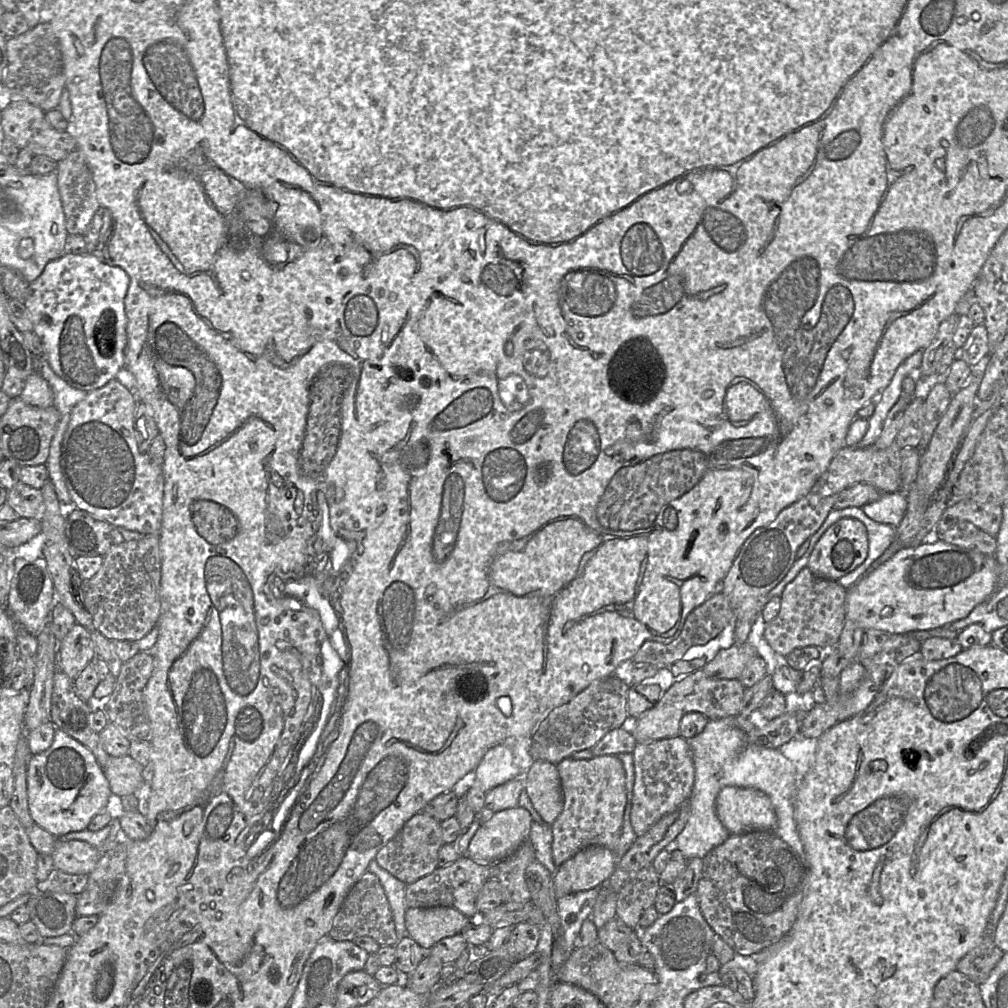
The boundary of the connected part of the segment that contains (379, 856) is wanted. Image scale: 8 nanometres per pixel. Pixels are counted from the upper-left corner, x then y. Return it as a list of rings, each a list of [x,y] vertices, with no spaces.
[[[418,812],[377,852],[374,859],[381,868],[405,884],[426,876],[438,867],[438,852],[444,844],[440,822],[424,812]]]

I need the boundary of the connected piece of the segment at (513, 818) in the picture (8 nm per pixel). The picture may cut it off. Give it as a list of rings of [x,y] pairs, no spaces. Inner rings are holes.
[[[519,806],[498,811],[481,824],[463,856],[477,863],[500,861],[529,840],[532,822],[530,812]]]

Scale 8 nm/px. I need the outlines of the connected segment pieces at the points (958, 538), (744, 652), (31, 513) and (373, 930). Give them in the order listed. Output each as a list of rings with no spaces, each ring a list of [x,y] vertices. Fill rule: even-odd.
[[[960,522],[939,536],[939,539],[962,548],[995,556],[996,537],[982,531],[970,522]]]
[[[747,642],[735,644],[720,650],[701,670],[714,679],[739,679],[749,660],[756,655],[756,649]]]
[[[18,482],[8,490],[6,504],[8,504],[20,518],[39,519],[44,510],[44,500],[40,489],[32,488]]]
[[[366,871],[352,887],[332,920],[328,936],[336,941],[353,941],[360,936],[373,938],[380,946],[395,946],[397,933],[393,913],[378,877]]]

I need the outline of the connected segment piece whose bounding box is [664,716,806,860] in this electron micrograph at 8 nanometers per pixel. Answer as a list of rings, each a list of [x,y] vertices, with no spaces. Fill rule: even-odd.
[[[735,716],[709,720],[701,733],[686,740],[695,768],[690,796],[691,813],[683,830],[664,849],[668,853],[680,850],[687,859],[702,859],[710,850],[726,841],[730,833],[716,814],[715,802],[723,787],[735,786],[755,788],[769,796],[777,817],[773,832],[792,847],[801,859],[806,860],[794,817],[794,801],[799,784],[794,764],[776,748],[750,743],[747,734],[737,727]]]

